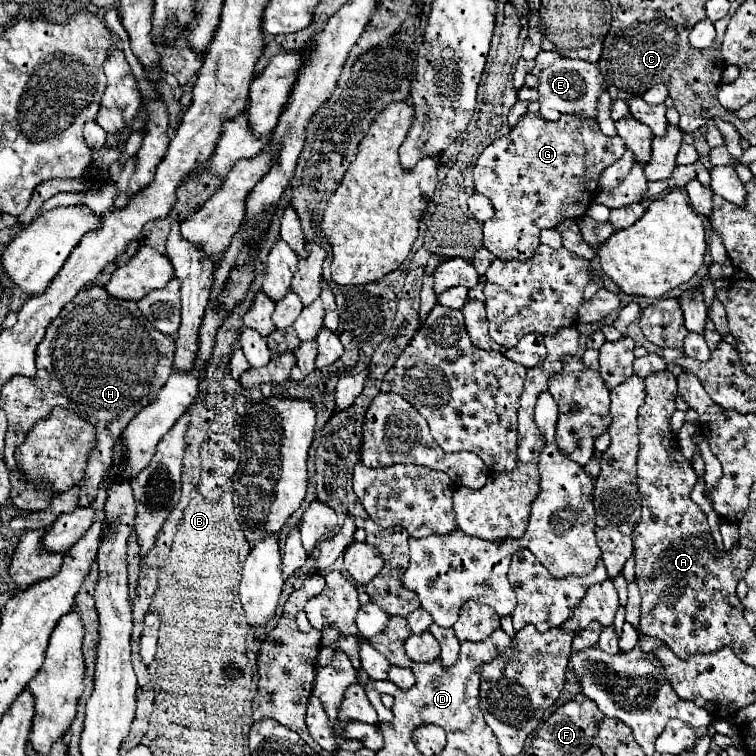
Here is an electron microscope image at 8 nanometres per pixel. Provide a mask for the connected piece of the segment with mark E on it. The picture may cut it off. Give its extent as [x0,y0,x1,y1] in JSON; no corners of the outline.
[537,57,607,121]

